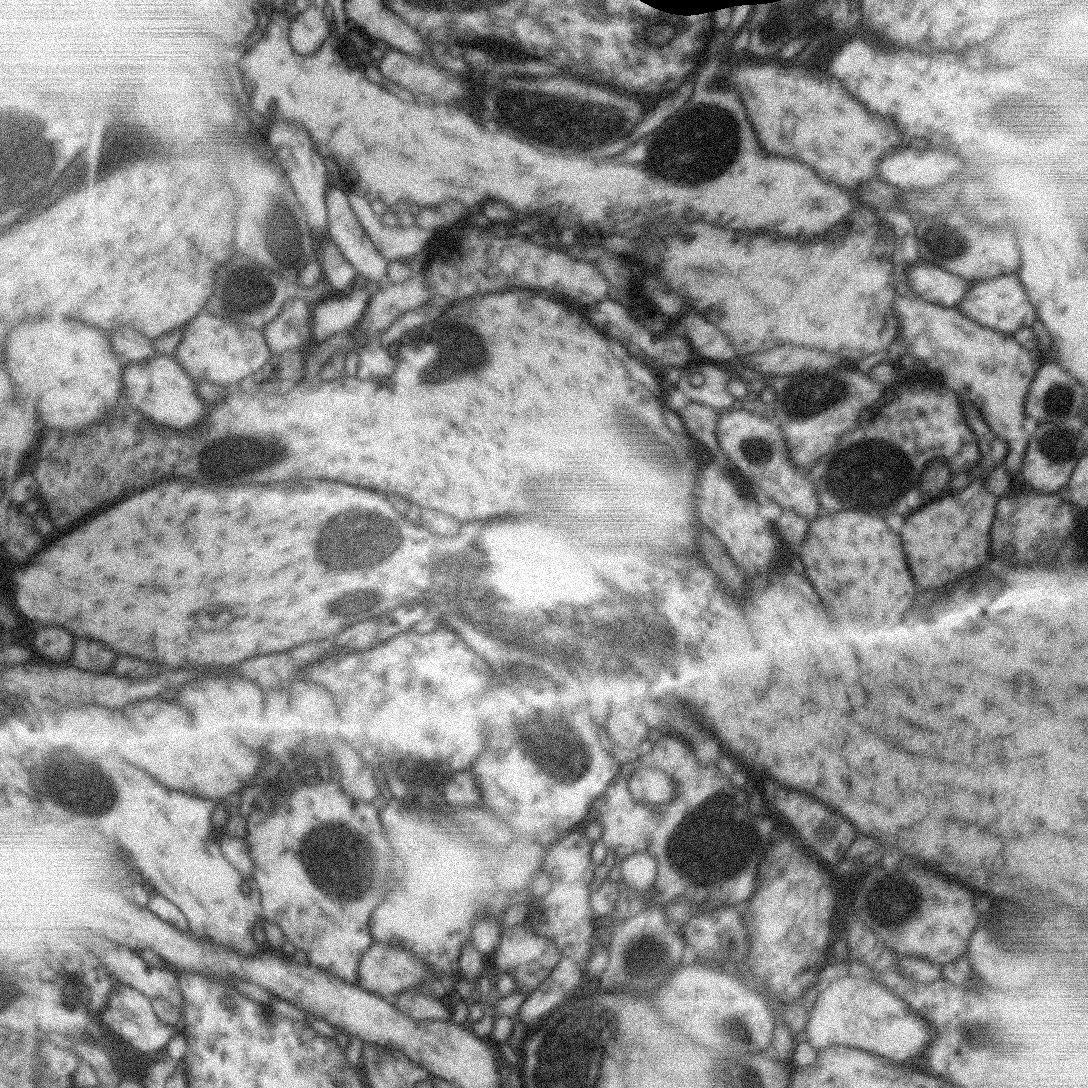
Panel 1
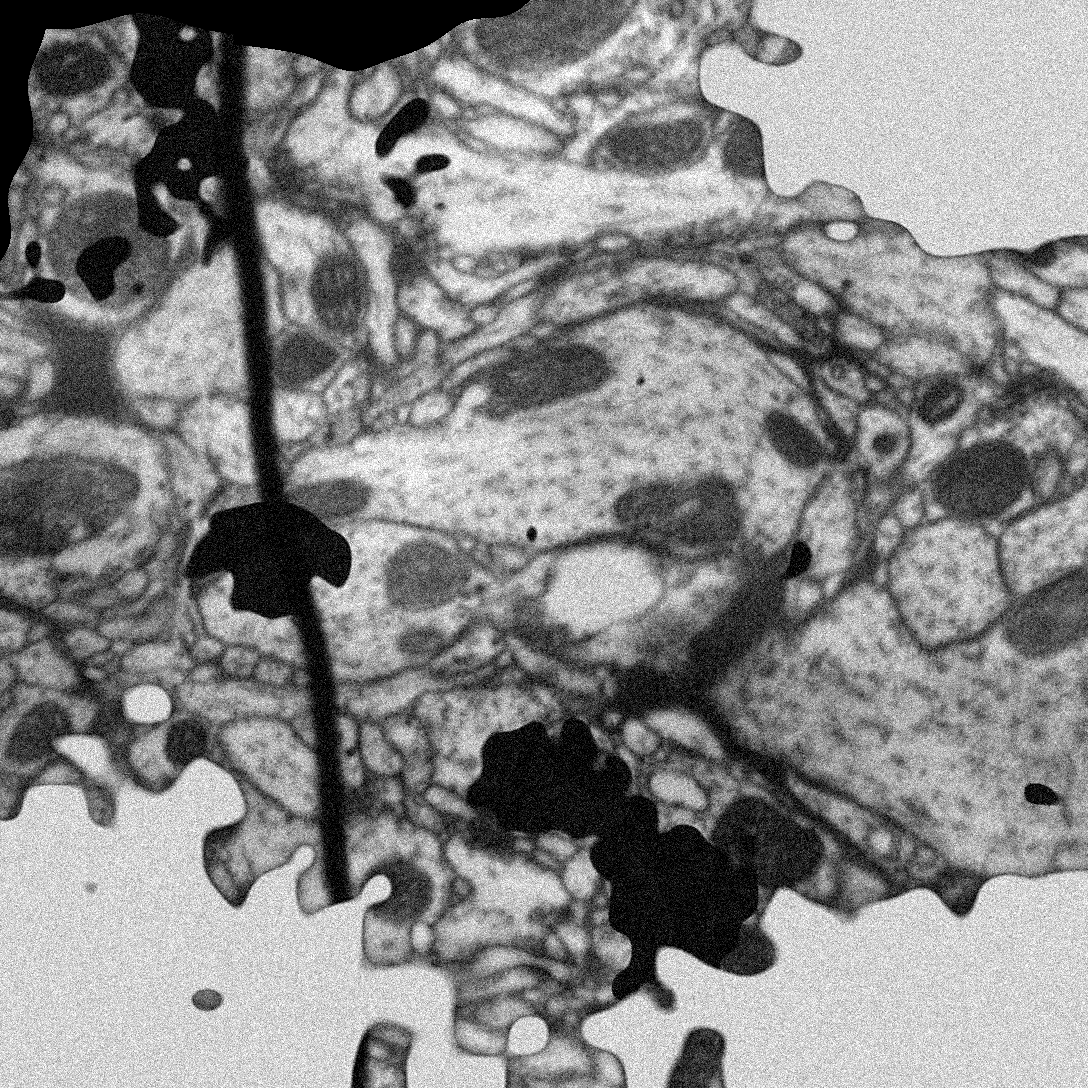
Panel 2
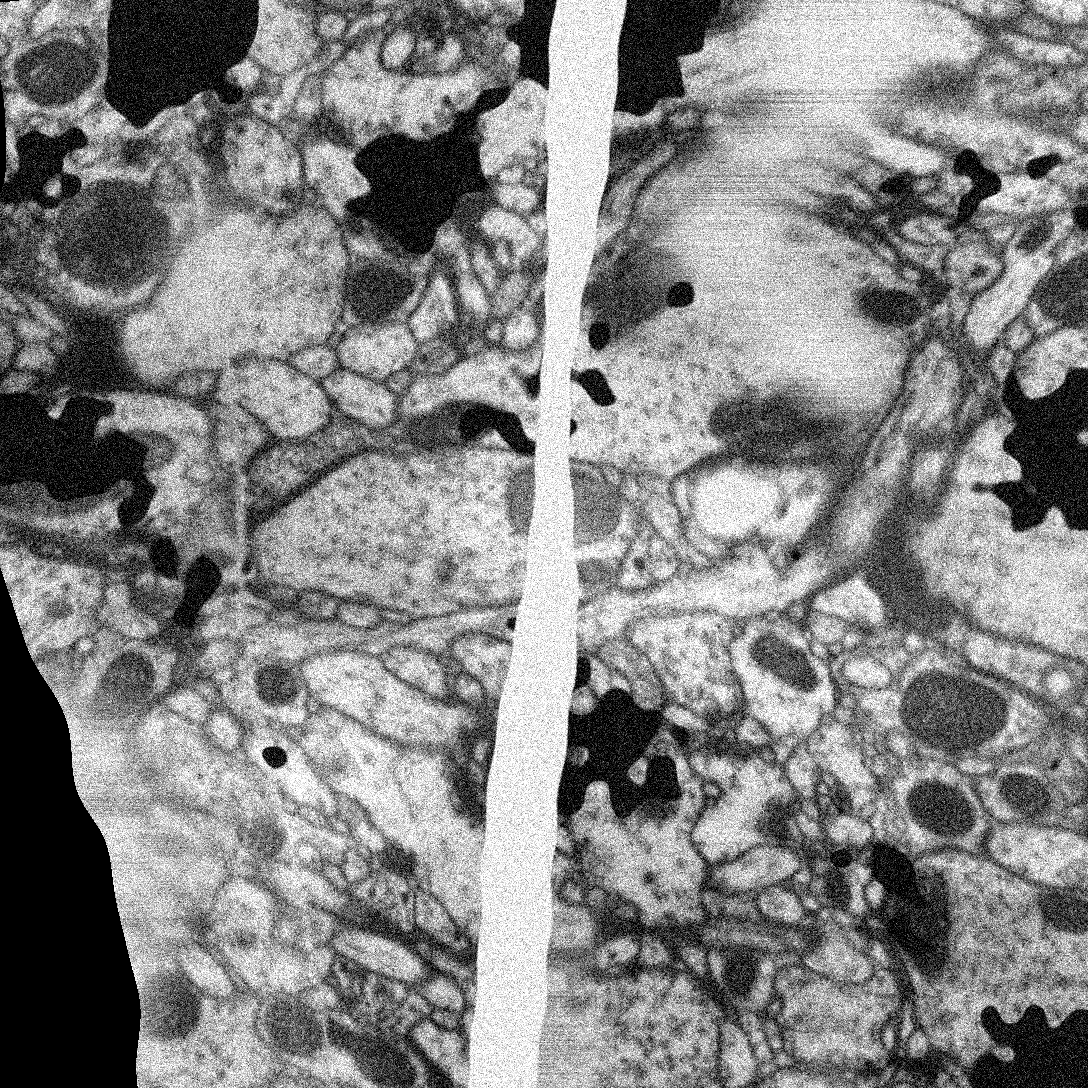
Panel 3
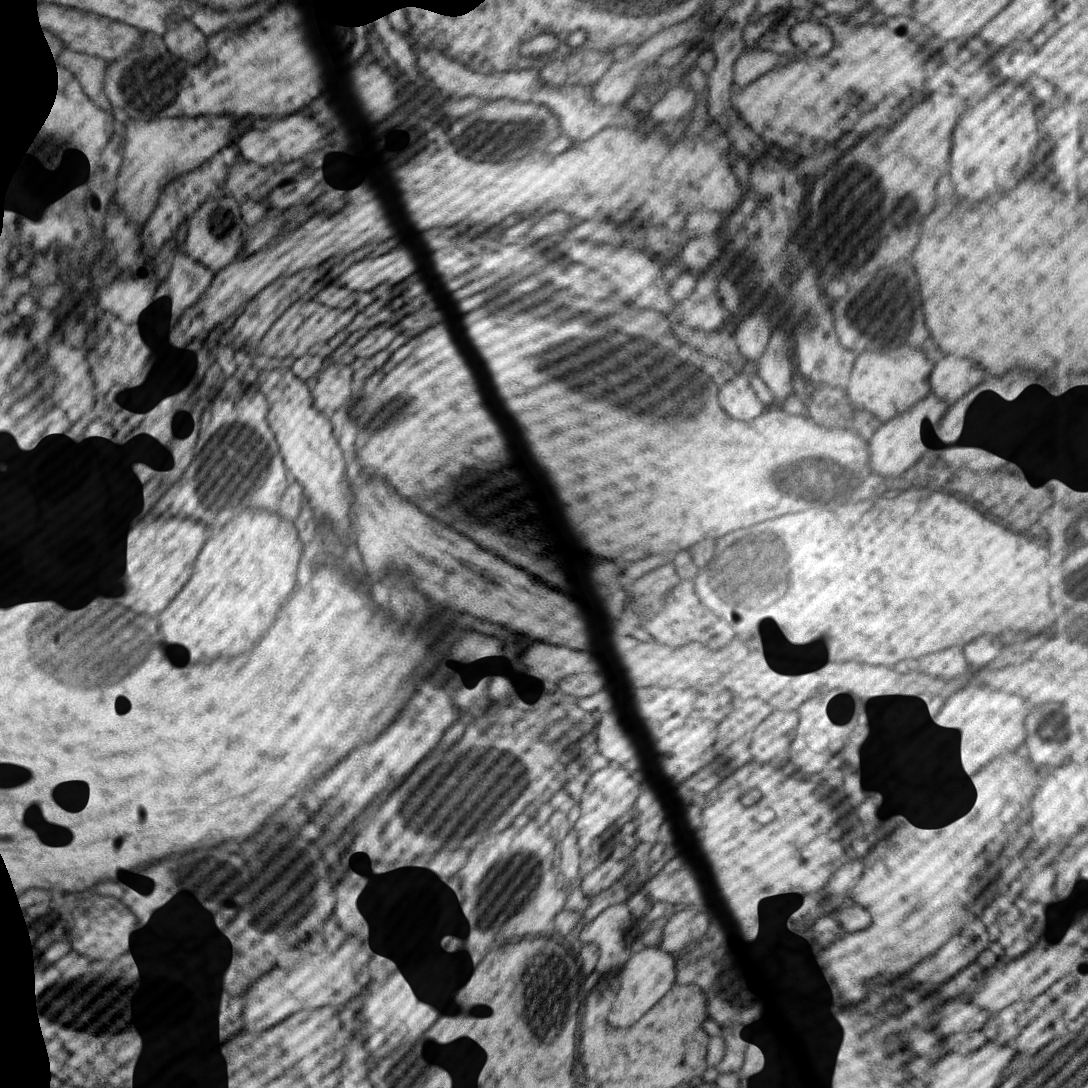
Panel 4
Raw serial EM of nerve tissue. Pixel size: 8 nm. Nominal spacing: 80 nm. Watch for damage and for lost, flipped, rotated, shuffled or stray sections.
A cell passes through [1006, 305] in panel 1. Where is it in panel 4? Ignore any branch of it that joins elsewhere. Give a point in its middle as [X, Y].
[183, 283]

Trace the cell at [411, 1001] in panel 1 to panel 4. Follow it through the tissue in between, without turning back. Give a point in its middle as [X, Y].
[683, 928]

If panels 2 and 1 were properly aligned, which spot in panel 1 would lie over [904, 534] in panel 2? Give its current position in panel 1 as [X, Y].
[806, 533]

